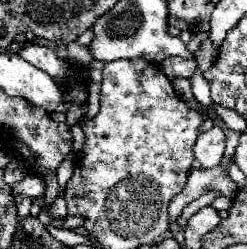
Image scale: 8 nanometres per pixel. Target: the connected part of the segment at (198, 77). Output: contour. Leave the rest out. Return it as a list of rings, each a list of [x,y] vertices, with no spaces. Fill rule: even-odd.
[[[196,67],[196,71],[192,73],[190,85],[192,85],[192,93],[194,93],[194,97],[200,101],[200,105],[204,105],[206,109],[212,109],[212,107],[214,107],[214,101],[212,101],[212,97],[210,97],[210,85],[208,85],[208,81],[204,79],[200,67]]]

